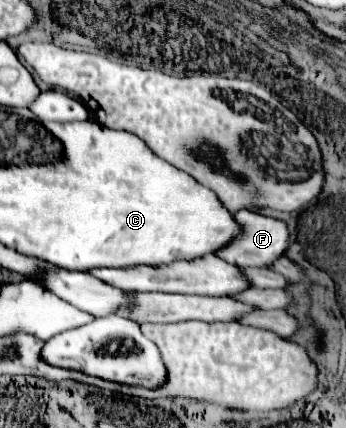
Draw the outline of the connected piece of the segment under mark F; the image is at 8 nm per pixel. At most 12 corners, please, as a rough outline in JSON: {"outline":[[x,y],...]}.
{"outline":[[238,211],[240,237],[216,257],[268,267],[290,243],[284,221]]}

